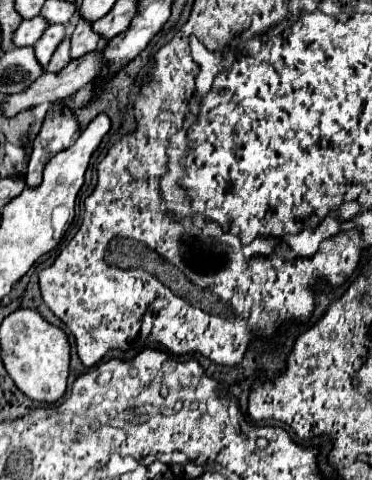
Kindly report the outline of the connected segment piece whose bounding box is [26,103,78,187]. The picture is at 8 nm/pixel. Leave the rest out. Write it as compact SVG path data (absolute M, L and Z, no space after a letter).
M54 103L38 131L38 135L32 141L32 157L28 163L28 173L26 173L26 185L36 187L38 181L42 179L42 169L50 157L56 153L68 149L74 143L74 135L78 131L76 117L60 107L60 103Z

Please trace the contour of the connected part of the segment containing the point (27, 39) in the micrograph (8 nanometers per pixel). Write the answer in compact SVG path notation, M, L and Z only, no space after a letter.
M34 17L34 19L26 19L18 25L18 29L14 31L14 45L16 47L28 47L34 45L34 41L38 41L38 37L44 33L46 29L46 21L42 21L42 17Z

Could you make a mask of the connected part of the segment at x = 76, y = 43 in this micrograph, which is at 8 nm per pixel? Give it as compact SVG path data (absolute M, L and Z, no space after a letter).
M80 21L72 33L72 47L70 47L70 59L84 57L92 53L98 47L98 35L90 29L90 23Z

